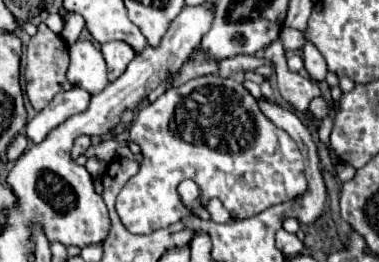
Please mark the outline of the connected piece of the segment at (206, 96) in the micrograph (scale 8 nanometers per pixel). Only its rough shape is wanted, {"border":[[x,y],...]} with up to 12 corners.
{"border":[[237,79],[167,89],[129,137],[131,233],[189,215],[177,185],[249,219],[307,189],[295,141]]}

